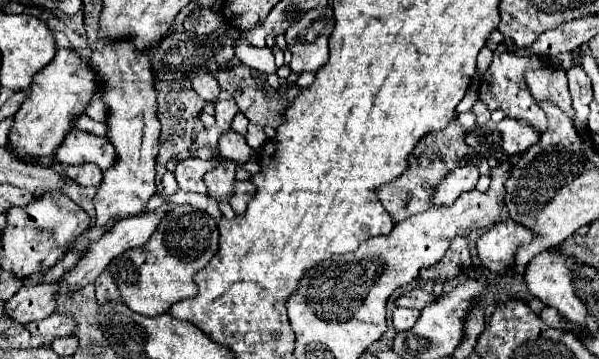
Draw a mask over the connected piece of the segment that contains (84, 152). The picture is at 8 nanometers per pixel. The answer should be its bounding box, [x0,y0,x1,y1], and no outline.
[56,129,116,171]

